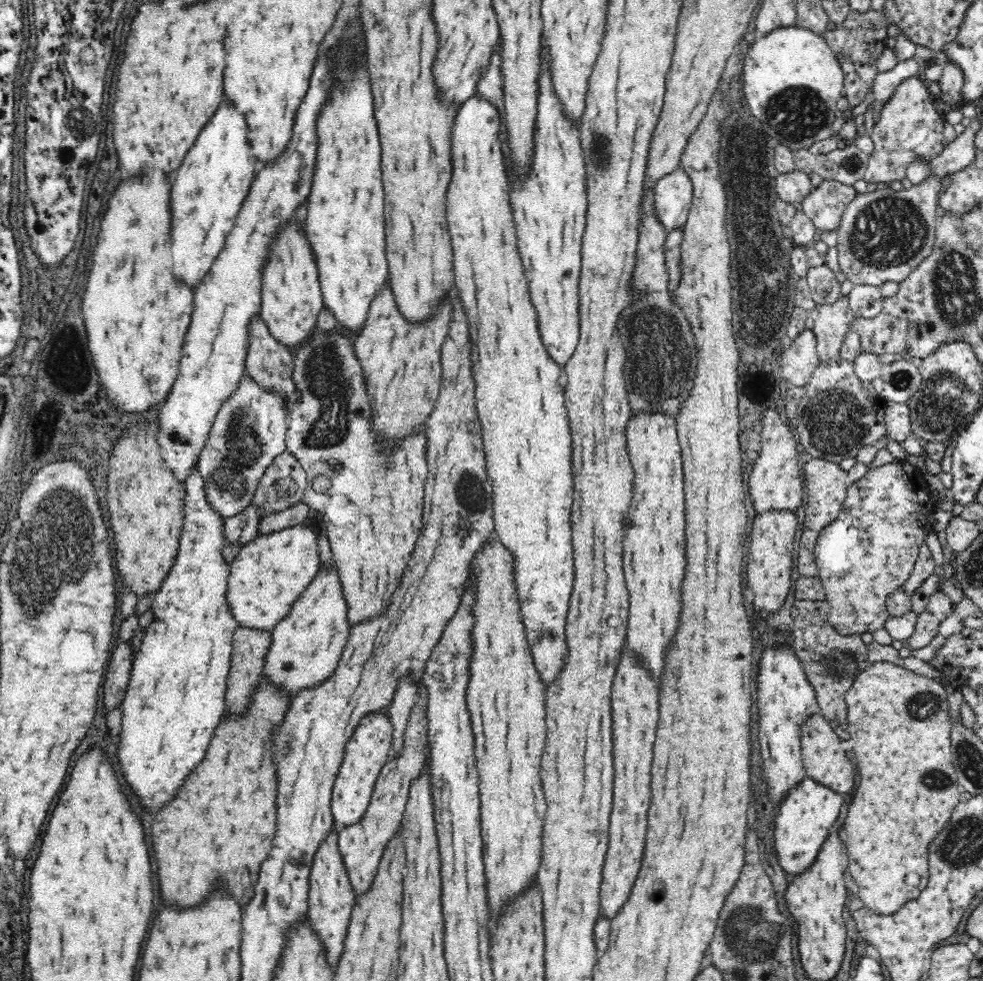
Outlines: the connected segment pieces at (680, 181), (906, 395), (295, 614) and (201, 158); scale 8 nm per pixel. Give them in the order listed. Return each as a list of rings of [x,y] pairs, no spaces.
[[[678,168],[656,182],[653,206],[655,214],[668,232],[684,226],[693,200],[690,177]]]
[[[902,360],[884,363],[881,366],[879,374],[871,380],[875,391],[886,401],[908,403],[912,395],[920,388],[923,383],[923,376],[917,367],[917,361]]]
[[[337,568],[319,570],[308,588],[283,618],[271,630],[269,646],[263,668],[266,681],[285,690],[292,699],[304,688],[322,685],[337,670],[339,658],[346,646],[351,624],[348,622],[348,605],[342,592]]]
[[[222,104],[214,114],[212,122],[197,136],[196,144],[188,150],[182,166],[176,170],[176,178],[172,182],[172,258],[174,258],[174,276],[188,286],[196,288],[210,267],[216,261],[219,252],[223,249],[225,240],[230,234],[236,216],[248,198],[255,179],[256,157],[251,154],[251,146],[247,141],[247,120],[243,112],[236,112],[234,106]]]

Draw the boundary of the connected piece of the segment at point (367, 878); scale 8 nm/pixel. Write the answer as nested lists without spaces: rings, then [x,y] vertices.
[[[419,682],[418,692],[419,700],[412,710],[408,724],[406,724],[404,748],[402,748],[400,756],[395,756],[393,751],[389,754],[389,759],[386,760],[386,764],[382,767],[378,780],[376,780],[370,804],[364,812],[362,820],[352,824],[352,826],[338,828],[337,845],[355,896],[368,892],[368,888],[372,885],[376,872],[378,872],[382,854],[384,854],[384,848],[388,846],[388,842],[392,840],[392,836],[396,835],[400,827],[408,802],[411,782],[420,776],[422,769],[426,766],[425,750],[429,742],[428,691],[422,682]]]

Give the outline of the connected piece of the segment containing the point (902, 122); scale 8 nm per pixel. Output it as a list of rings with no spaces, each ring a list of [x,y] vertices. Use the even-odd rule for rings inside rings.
[[[919,76],[903,80],[892,98],[877,111],[870,134],[874,141],[874,152],[870,154],[863,179],[876,184],[904,180],[906,168],[912,161],[930,161],[948,146],[943,133],[944,124],[944,112],[929,92],[927,81]]]

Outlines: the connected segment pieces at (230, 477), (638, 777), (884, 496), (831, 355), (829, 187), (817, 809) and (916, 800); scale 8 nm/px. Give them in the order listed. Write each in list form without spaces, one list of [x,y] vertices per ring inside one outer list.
[[[249,375],[242,376],[236,392],[218,410],[208,440],[199,454],[197,469],[204,478],[207,501],[227,519],[253,502],[258,483],[272,461],[287,451],[285,443],[290,405],[277,392],[264,390]]]
[[[627,645],[620,652],[620,664],[611,687],[613,720],[613,809],[609,822],[609,843],[600,889],[600,913],[611,921],[626,904],[641,868],[651,806],[651,766],[659,722],[659,681],[639,664]]]
[[[906,460],[870,468],[866,476],[849,485],[840,514],[820,533],[815,548],[818,576],[828,604],[827,621],[836,632],[842,636],[861,635],[885,626],[889,618],[888,595],[908,580],[919,555],[919,546],[932,530],[928,522],[930,512],[936,507],[930,501],[932,495],[927,489],[924,474],[916,471]]]
[[[841,295],[833,303],[816,305],[808,312],[806,329],[817,338],[819,362],[830,362],[841,358],[845,334],[855,320],[855,314],[849,307],[849,297]]]
[[[825,180],[802,200],[803,214],[806,214],[817,231],[838,231],[844,210],[857,196],[852,185]]]
[[[804,776],[800,784],[796,784],[785,800],[778,806],[778,814],[775,817],[775,854],[784,872],[790,877],[804,872],[814,864],[814,860],[823,842],[828,838],[834,822],[838,818],[838,812],[842,808],[842,796],[838,796],[834,790],[828,790],[826,786]]]
[[[890,662],[871,663],[867,670],[864,670],[852,684],[852,687],[845,693],[848,718],[848,732],[856,740],[856,746],[852,748],[856,756],[856,766],[860,772],[860,784],[854,792],[852,804],[848,808],[848,816],[844,820],[846,830],[846,848],[850,858],[850,872],[858,886],[858,896],[864,900],[864,904],[881,915],[891,915],[904,906],[910,900],[916,900],[920,892],[926,888],[928,882],[928,846],[936,838],[936,834],[948,824],[950,814],[954,806],[960,800],[960,792],[956,788],[956,776],[950,762],[950,726],[951,718],[947,691],[943,684],[936,680],[930,680],[928,676],[914,674],[912,670],[906,670],[903,666],[896,666]]]

